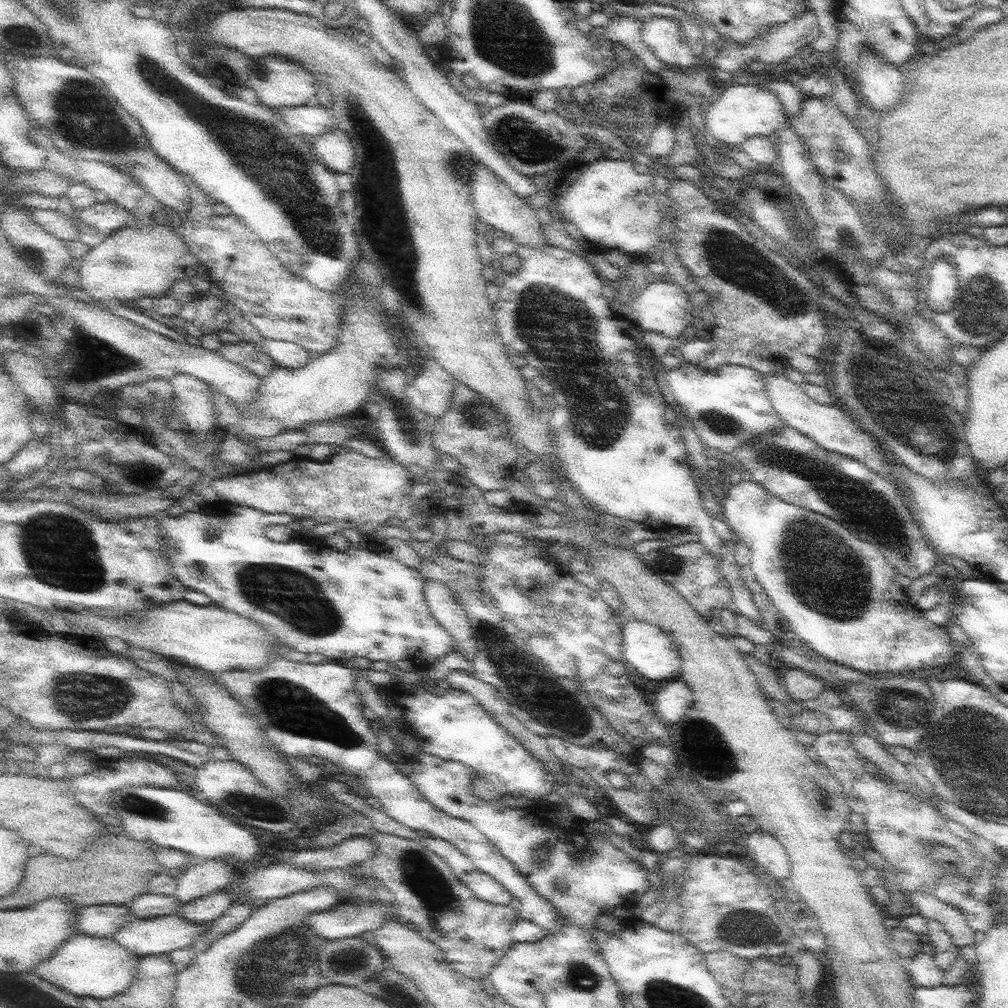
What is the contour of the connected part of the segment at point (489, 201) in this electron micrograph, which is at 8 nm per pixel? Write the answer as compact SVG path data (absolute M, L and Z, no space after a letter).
M475 160L475 171L471 176L471 181L473 182L474 206L481 222L490 224L492 230L500 230L506 236L510 236L518 246L539 248L548 243L542 234L542 224L537 209L518 196L518 193L514 192L514 189L503 178L496 176L490 168Z

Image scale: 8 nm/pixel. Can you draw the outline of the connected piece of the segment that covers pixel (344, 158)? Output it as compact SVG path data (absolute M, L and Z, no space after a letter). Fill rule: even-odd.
M334 125L322 136L316 136L318 158L335 173L350 173L355 163L355 146L351 136Z

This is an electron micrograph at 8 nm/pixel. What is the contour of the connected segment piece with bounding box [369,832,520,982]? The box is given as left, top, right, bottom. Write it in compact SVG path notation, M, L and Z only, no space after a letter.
M375 832L370 838L377 844L376 854L370 861L375 880L390 890L390 900L395 903L396 918L400 924L412 928L427 940L432 940L445 952L446 960L458 973L482 982L501 959L516 944L512 937L512 928L520 920L511 905L503 906L480 900L476 893L466 886L441 856L420 842L386 832Z

